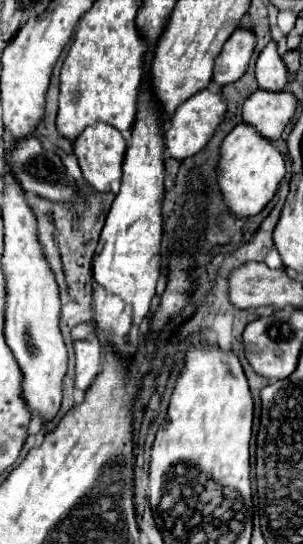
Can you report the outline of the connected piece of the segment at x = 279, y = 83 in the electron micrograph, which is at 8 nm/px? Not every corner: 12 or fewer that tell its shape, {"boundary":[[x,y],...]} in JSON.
{"boundary":[[269,42],[255,66],[257,86],[281,92],[287,68]]}

